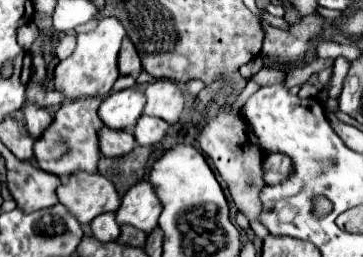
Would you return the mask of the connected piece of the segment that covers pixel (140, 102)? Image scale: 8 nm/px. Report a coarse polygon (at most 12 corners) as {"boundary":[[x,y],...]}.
{"boundary":[[140,89],[110,93],[98,109],[110,129],[132,131],[144,111]]}

